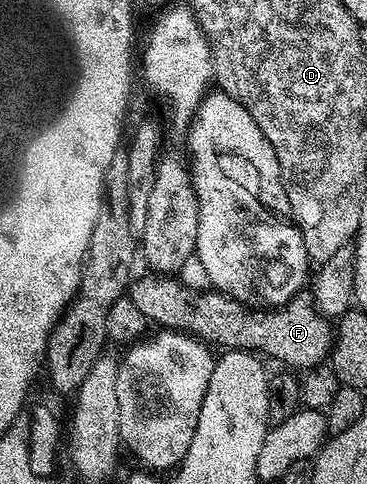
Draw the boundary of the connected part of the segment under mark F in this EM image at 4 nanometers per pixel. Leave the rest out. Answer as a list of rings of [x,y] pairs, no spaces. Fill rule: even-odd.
[[[147,273],[141,278],[139,275],[129,285],[126,297],[134,300],[142,316],[146,316],[149,323],[157,327],[191,334],[212,348],[220,346],[224,350],[259,352],[265,359],[277,358],[285,362],[288,365],[285,367],[300,366],[301,371],[321,365],[331,355],[334,345],[333,323],[316,311],[307,293],[293,293],[284,306],[253,308],[234,300],[229,294],[221,294],[219,290],[192,290],[179,277]]]

